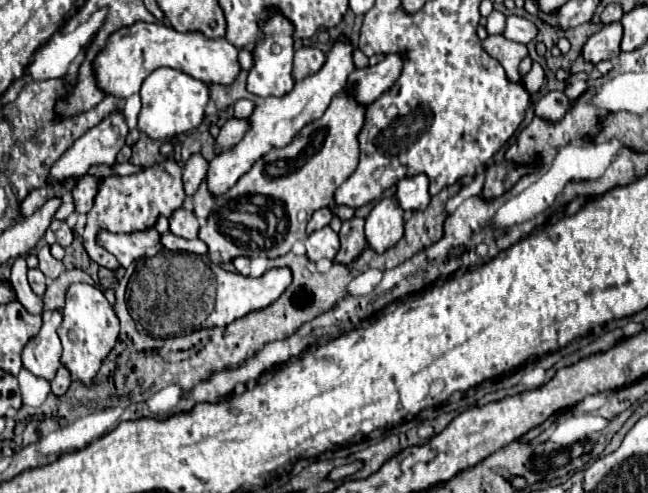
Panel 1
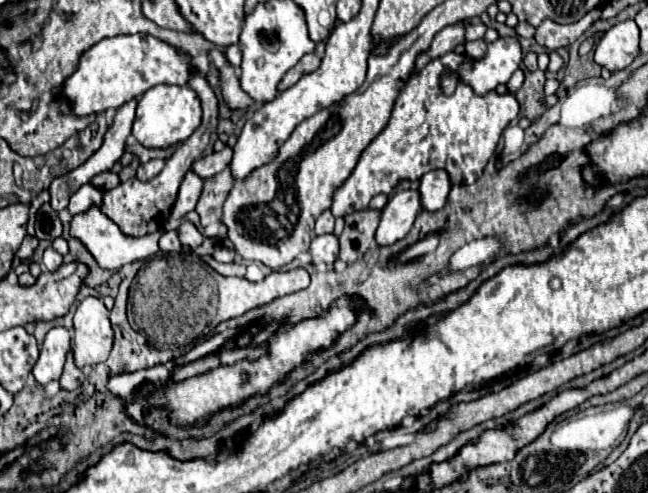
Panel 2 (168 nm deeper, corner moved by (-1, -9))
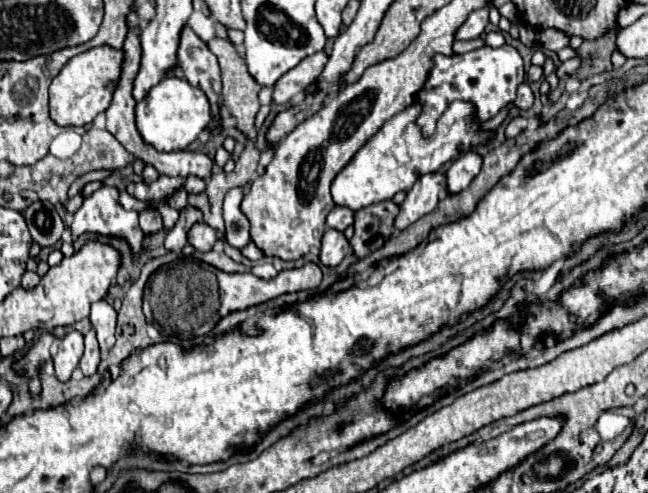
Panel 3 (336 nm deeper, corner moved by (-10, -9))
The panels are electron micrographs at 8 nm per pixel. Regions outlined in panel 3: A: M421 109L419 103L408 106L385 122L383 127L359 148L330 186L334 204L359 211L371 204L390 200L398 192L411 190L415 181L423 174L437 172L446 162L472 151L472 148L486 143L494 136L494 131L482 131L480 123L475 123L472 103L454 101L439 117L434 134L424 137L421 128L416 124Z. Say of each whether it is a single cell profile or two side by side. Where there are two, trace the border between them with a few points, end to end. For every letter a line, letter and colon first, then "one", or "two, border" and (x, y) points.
A: one

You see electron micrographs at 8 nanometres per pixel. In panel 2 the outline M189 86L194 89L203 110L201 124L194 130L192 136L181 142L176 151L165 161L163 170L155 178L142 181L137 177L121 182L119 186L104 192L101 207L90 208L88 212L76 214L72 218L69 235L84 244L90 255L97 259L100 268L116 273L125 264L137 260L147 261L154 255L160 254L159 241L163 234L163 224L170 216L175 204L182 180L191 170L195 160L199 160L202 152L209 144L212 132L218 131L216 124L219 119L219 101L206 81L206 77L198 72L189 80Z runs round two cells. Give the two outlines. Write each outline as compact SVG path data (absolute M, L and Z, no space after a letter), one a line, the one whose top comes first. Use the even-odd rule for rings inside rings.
M196 72L189 80L189 86L196 92L203 110L201 124L194 130L192 136L185 142L181 142L181 145L179 145L172 156L165 161L163 170L155 178L147 181L142 181L137 177L130 178L130 180L121 182L113 190L104 192L100 211L114 224L118 225L120 231L126 236L141 237L163 229L163 224L167 222L171 208L175 204L184 176L191 170L194 161L199 160L203 155L202 152L205 151L209 144L211 133L219 130L219 127L216 127L216 124L221 124L219 119L219 101L214 90L206 81L206 77Z
M100 207L90 208L88 212L76 214L71 220L71 228L69 235L71 238L76 238L84 244L90 255L97 259L97 264L100 268L109 270L111 273L116 273L121 270L125 264L132 264L137 260L147 261L154 255L160 254L159 241L163 234L163 230L146 234L141 237L130 237L123 234L105 214L100 211Z

